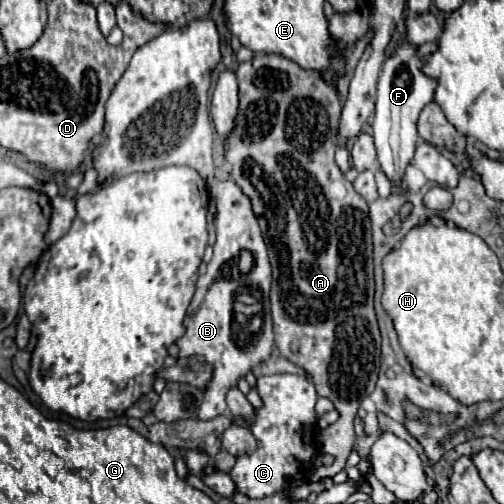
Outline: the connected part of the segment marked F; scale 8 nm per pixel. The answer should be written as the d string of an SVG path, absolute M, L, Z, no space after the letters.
M406 41L400 47L396 47L396 53L388 57L382 65L382 73L378 79L378 99L376 99L372 135L374 135L380 167L388 175L388 179L396 185L400 185L404 177L404 169L414 157L414 149L418 143L416 121L422 107L426 107L426 103L432 101L434 87L436 83L422 73L422 59L416 57L414 47L408 45Z

